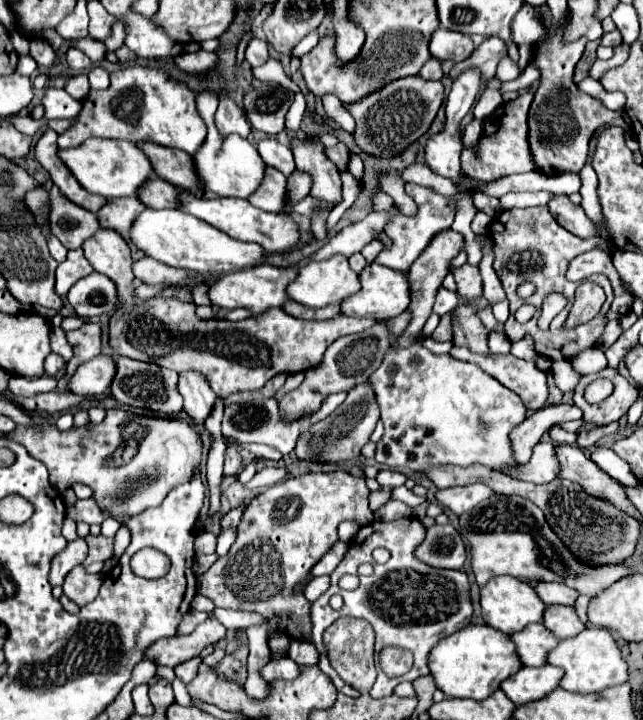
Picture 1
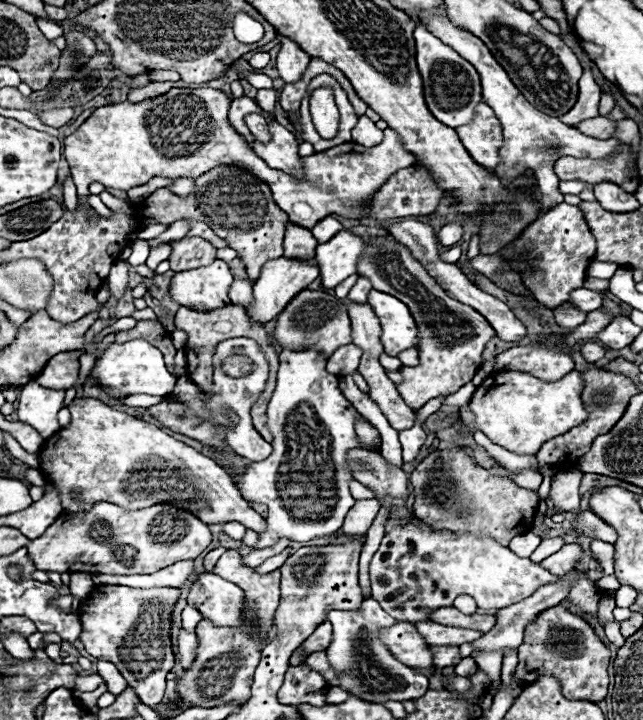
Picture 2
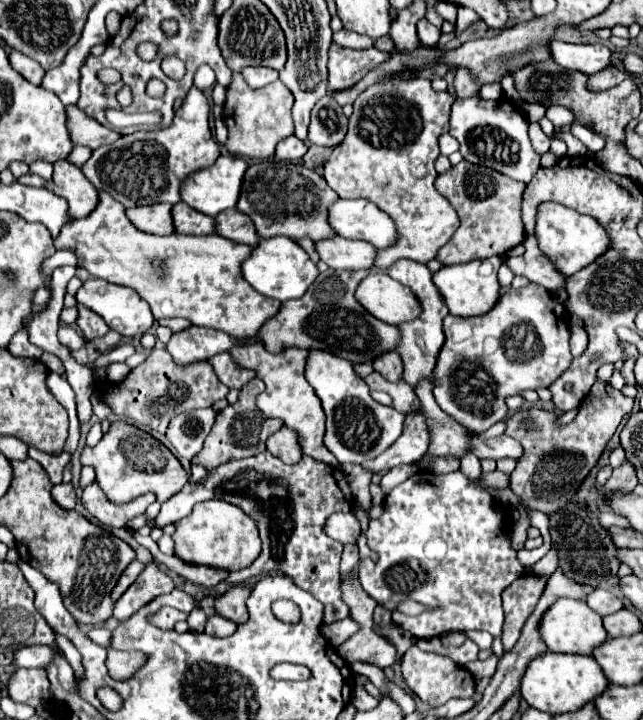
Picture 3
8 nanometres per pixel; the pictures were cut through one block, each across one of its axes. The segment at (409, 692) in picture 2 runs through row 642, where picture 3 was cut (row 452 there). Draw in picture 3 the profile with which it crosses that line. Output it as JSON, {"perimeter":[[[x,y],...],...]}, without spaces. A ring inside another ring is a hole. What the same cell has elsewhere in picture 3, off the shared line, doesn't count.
{"perimeter":[[[310,350],[306,364],[306,378],[322,402],[326,414],[324,446],[338,458],[338,462],[362,464],[376,458],[390,448],[404,430],[404,414],[392,406],[384,406],[370,396],[368,384],[354,372],[354,366],[324,350]]]}

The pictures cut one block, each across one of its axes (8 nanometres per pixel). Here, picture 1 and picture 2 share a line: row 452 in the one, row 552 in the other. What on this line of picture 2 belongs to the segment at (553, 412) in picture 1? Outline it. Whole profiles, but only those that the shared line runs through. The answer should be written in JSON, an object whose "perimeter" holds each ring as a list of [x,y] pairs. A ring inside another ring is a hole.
{"perimeter":[[[528,532],[514,537],[512,542],[508,544],[508,548],[510,548],[514,554],[518,554],[518,556],[528,558],[528,556],[538,548],[538,544],[540,543],[541,538],[539,536],[534,536],[533,532]]]}

